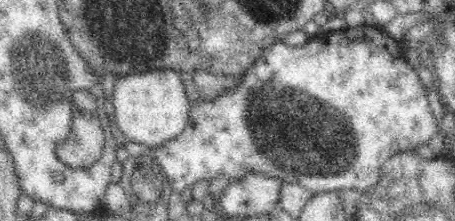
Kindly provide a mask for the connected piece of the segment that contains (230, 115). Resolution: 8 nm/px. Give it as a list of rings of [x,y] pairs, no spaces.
[[[368,22],[367,25],[358,28],[347,28],[342,32],[323,33],[312,37],[305,45],[290,46],[284,41],[277,41],[273,45],[262,50],[261,57],[253,62],[253,65],[244,73],[239,75],[239,81],[231,89],[223,89],[213,99],[205,99],[200,95],[191,97],[189,103],[189,117],[183,131],[171,141],[158,148],[148,151],[151,158],[164,172],[166,181],[172,192],[182,195],[186,189],[192,188],[198,182],[211,182],[223,176],[231,183],[243,181],[249,175],[258,177],[272,177],[279,179],[282,183],[293,183],[305,187],[312,197],[321,193],[331,193],[337,190],[347,192],[350,189],[359,190],[361,195],[368,193],[376,187],[381,166],[383,166],[392,155],[412,150],[413,147],[423,146],[431,136],[436,134],[435,117],[431,112],[431,106],[427,102],[427,95],[419,82],[416,68],[412,67],[404,58],[403,48],[400,43],[389,38],[385,32],[376,25]]]

